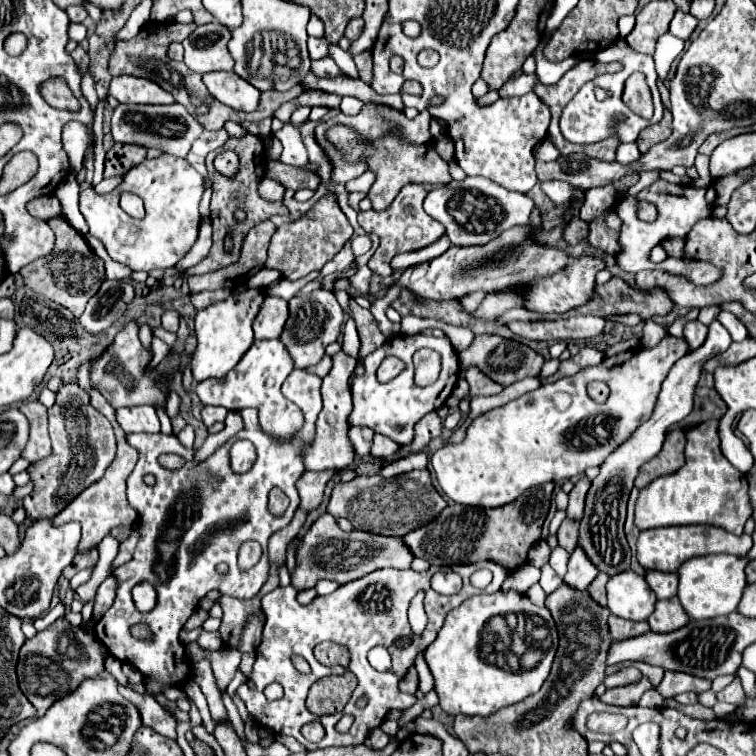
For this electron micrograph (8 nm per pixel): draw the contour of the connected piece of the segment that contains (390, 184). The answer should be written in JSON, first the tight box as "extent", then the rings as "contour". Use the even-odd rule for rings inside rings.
{"extent":[326,125,452,209],"contour":[[[334,125],[326,131],[328,141],[342,153],[346,163],[358,163],[364,161],[368,165],[368,169],[376,175],[374,185],[368,191],[368,199],[372,201],[374,209],[386,209],[390,205],[390,201],[398,195],[398,191],[406,185],[406,183],[432,183],[432,185],[446,185],[452,181],[450,171],[448,171],[448,163],[438,155],[438,151],[432,147],[434,141],[422,143],[422,145],[414,145],[408,141],[402,141],[398,137],[400,133],[396,129],[392,129],[388,135],[378,137],[374,141],[366,141],[360,137],[360,133],[354,127],[348,125]]]}

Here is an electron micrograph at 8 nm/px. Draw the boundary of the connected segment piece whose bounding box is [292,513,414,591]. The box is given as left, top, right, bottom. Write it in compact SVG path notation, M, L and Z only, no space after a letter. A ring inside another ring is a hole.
M330 513L318 517L308 533L302 537L302 543L296 553L296 571L292 573L292 585L300 589L310 589L316 585L318 579L332 579L336 583L348 583L360 579L376 569L382 567L396 567L396 569L410 569L414 561L412 551L406 547L402 537L384 537L366 531L342 531L336 525L336 519Z

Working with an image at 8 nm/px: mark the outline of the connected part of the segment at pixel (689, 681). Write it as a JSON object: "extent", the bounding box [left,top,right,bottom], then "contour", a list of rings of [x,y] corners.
{"extent":[656,671,710,697],"contour":[[[666,671],[662,683],[656,687],[656,691],[662,697],[676,697],[676,695],[686,693],[686,691],[702,693],[702,691],[708,691],[708,687],[710,687],[710,681],[706,681],[706,679],[686,675],[680,671]]]}

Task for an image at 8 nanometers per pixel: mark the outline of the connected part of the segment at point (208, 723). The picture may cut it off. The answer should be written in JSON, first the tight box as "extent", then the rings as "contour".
{"extent":[185,681,215,734],"contour":[[[188,681],[185,686],[185,692],[190,697],[190,700],[193,701],[193,703],[198,708],[201,718],[202,718],[202,724],[204,725],[205,729],[208,733],[213,734],[215,729],[215,724],[212,721],[211,714],[208,708],[207,700],[202,693],[199,686],[193,681]]]}

